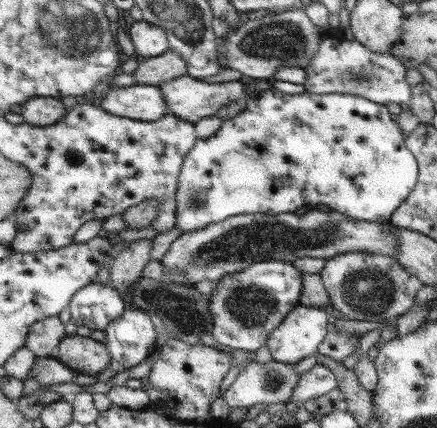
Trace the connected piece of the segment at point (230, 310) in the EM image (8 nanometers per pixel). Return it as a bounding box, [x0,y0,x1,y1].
[210,259,301,353]

